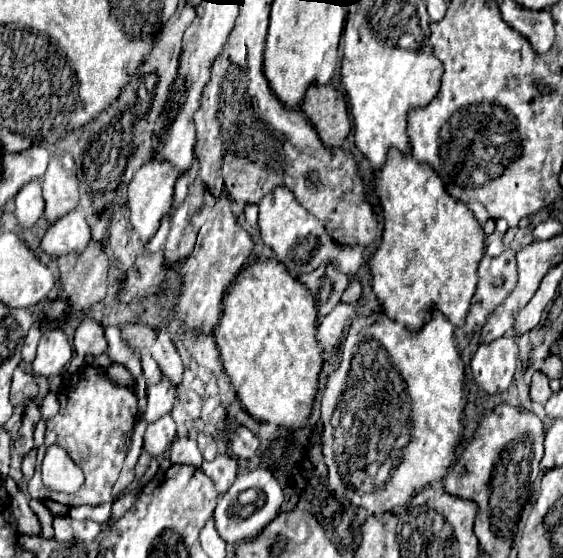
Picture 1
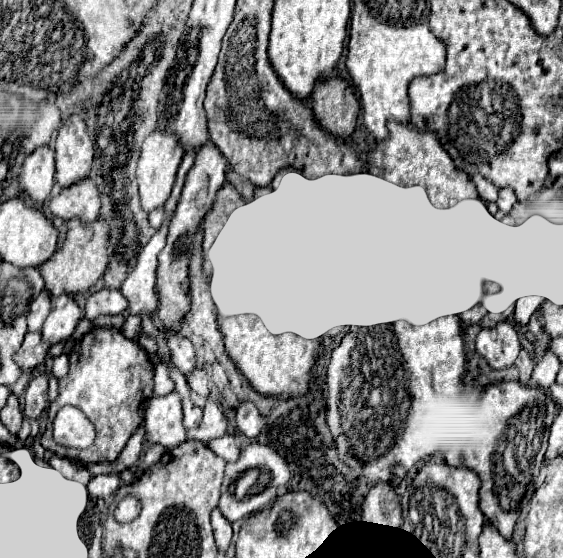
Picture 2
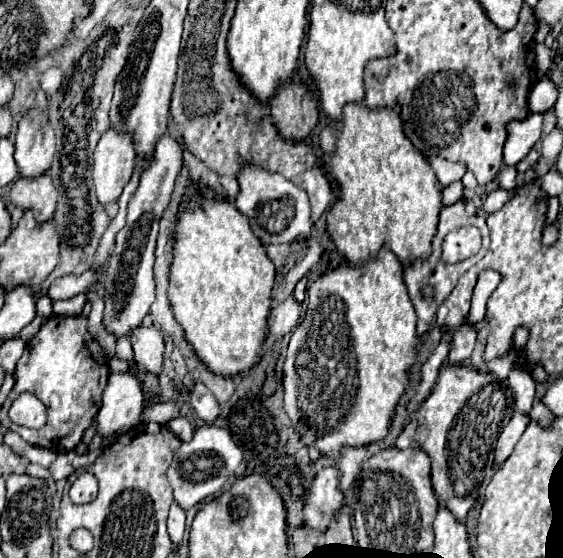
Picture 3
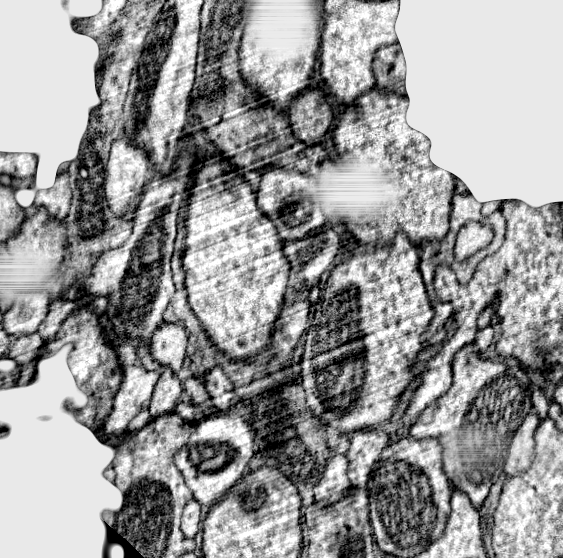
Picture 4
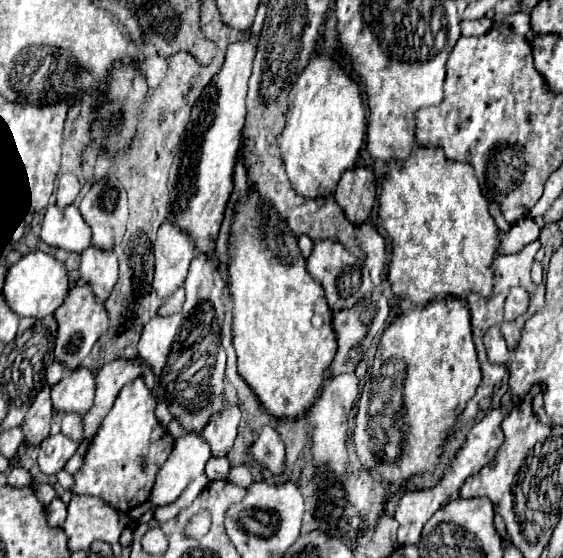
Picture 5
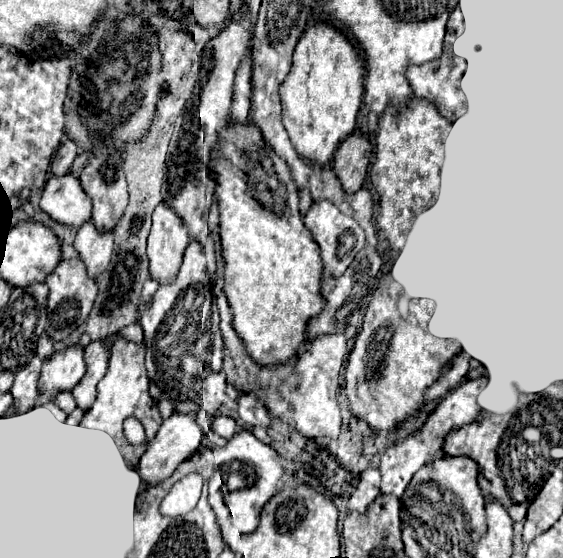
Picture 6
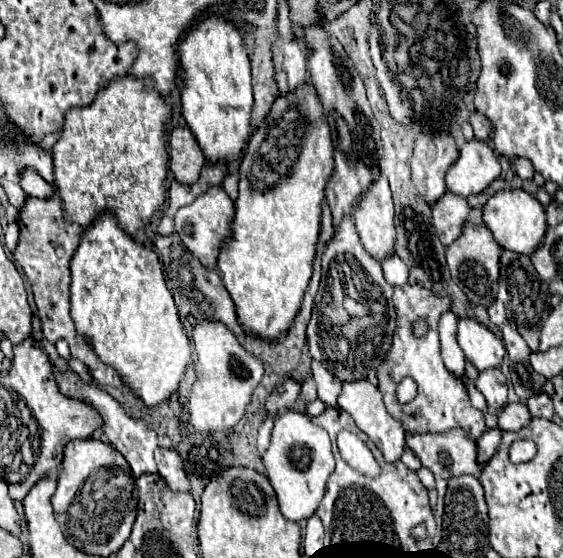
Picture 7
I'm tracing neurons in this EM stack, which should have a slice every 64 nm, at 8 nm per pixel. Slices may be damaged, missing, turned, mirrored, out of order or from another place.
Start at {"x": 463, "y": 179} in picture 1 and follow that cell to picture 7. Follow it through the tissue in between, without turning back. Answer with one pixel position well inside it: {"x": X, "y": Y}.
{"x": 54, "y": 56}

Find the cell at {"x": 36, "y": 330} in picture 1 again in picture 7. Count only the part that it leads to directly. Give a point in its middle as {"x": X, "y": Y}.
{"x": 496, "y": 310}

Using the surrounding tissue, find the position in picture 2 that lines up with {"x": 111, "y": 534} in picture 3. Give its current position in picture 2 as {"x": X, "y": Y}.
{"x": 158, "y": 549}

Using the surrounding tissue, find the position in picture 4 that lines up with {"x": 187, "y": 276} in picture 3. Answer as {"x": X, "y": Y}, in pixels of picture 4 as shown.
{"x": 203, "y": 268}

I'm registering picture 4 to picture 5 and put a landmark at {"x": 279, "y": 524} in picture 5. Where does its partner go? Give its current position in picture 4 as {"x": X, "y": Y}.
{"x": 228, "y": 457}

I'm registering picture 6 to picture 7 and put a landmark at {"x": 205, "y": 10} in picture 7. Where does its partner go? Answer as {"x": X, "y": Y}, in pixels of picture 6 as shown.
{"x": 333, "y": 25}

